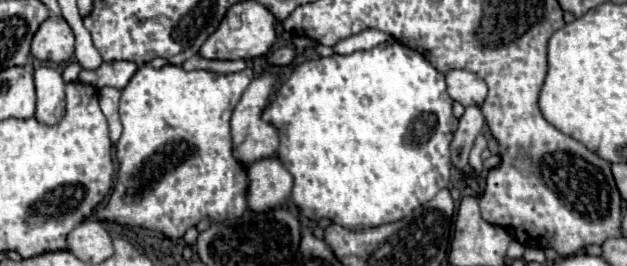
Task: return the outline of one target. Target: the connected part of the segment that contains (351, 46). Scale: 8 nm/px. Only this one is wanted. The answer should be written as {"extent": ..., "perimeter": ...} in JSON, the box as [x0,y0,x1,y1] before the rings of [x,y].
{"extent":[334,30,392,54],"perimeter":[[[364,30],[356,36],[350,36],[346,40],[340,40],[336,46],[334,46],[334,52],[336,54],[352,54],[356,50],[368,50],[368,48],[374,48],[386,40],[390,40],[392,36],[388,36],[386,32],[382,30]]]}

